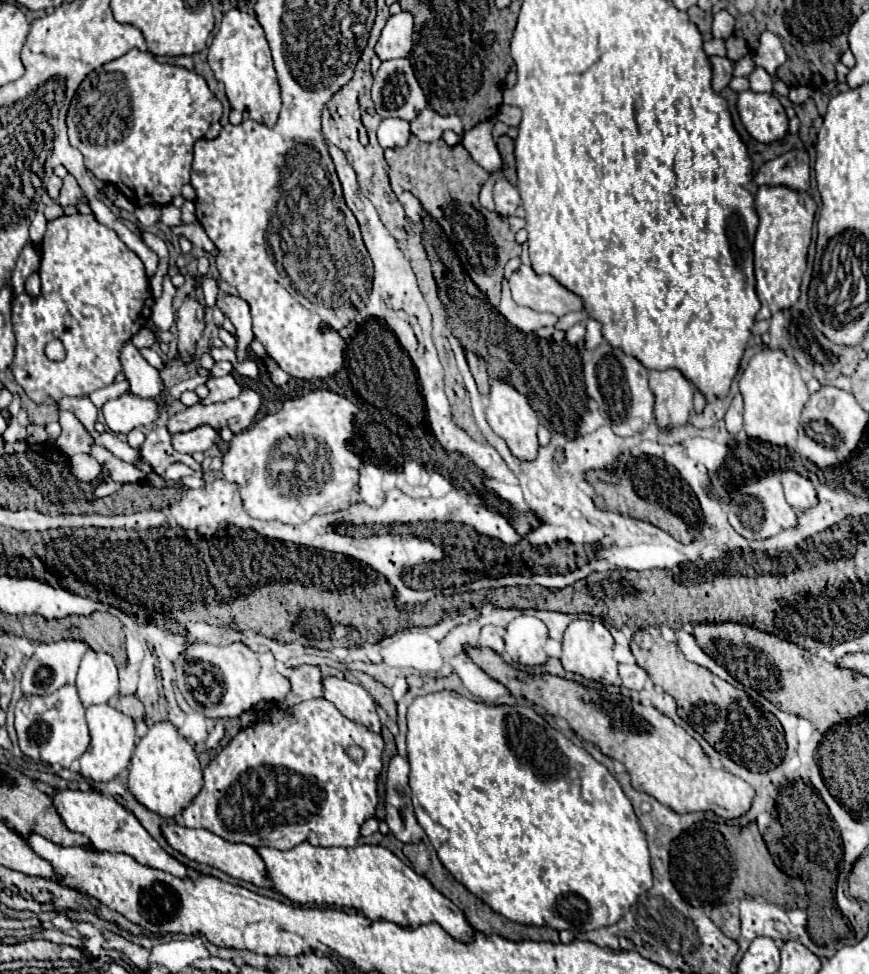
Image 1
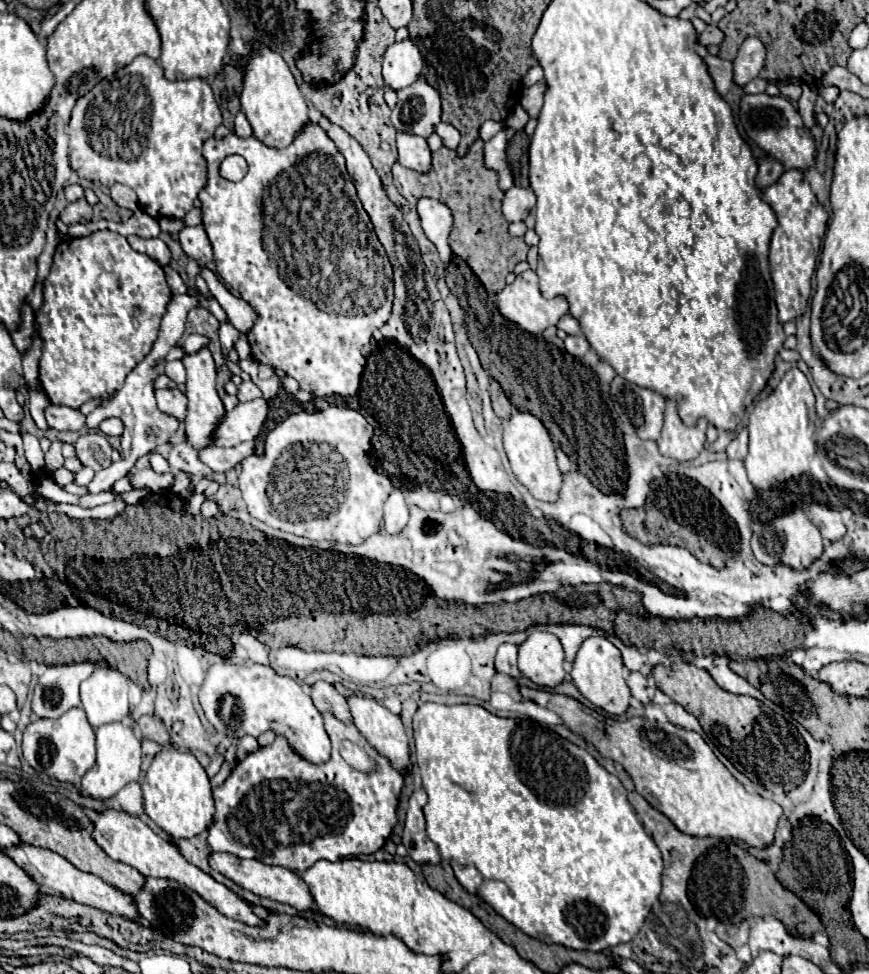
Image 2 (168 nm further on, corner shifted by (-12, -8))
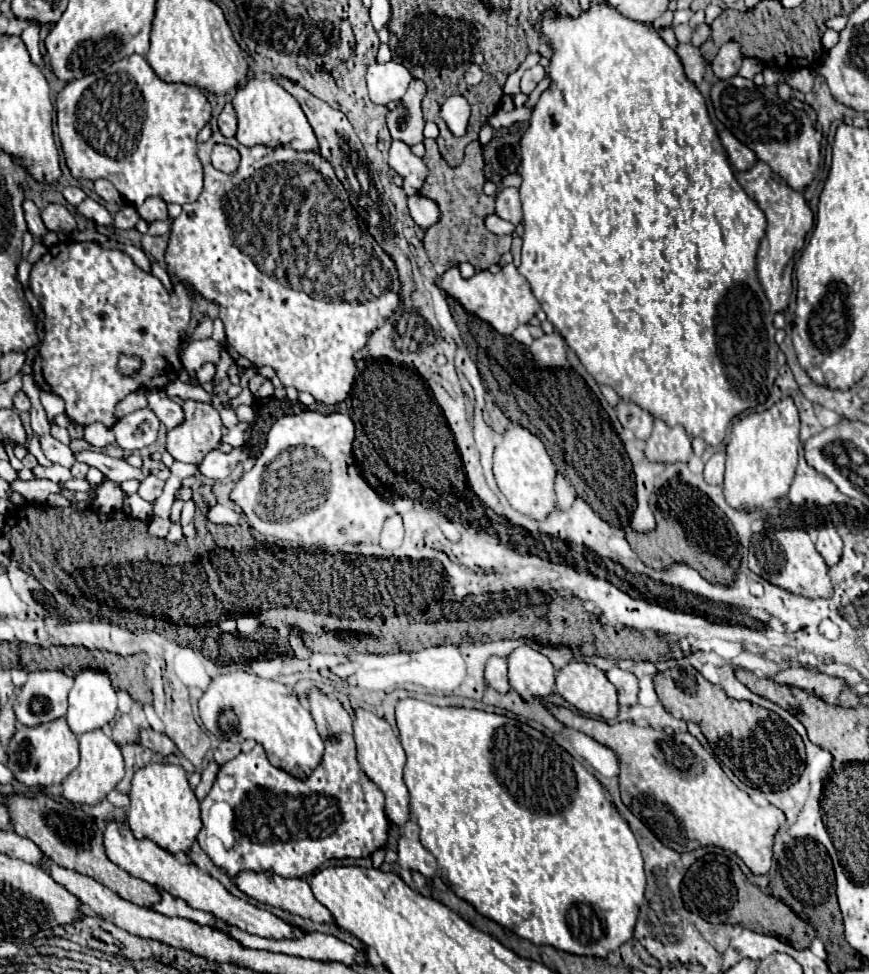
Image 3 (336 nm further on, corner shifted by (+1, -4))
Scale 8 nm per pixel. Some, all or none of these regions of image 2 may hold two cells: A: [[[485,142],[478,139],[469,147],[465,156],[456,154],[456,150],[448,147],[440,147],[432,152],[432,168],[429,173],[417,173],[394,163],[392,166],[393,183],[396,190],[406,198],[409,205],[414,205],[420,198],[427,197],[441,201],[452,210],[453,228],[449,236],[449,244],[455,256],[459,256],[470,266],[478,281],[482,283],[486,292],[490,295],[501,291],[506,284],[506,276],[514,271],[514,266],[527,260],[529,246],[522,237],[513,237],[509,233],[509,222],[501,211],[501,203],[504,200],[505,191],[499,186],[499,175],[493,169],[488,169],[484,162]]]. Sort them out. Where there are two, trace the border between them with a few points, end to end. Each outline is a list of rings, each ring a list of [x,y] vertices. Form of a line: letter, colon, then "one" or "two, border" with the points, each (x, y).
A: one

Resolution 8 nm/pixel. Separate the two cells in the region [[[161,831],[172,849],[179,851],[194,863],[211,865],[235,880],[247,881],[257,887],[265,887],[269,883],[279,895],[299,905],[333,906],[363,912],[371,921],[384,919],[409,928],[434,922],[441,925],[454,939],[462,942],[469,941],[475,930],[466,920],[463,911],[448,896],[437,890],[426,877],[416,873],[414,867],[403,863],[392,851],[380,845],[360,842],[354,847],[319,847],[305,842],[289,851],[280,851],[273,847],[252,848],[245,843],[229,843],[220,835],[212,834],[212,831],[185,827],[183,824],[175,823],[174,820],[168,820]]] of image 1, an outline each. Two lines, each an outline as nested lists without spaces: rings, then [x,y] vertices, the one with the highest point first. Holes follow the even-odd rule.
[[[168,820],[168,823],[162,826],[161,831],[172,849],[179,851],[196,864],[211,865],[235,880],[247,881],[257,887],[265,887],[269,883],[264,861],[250,845],[229,843],[220,835],[212,834],[212,831],[185,827],[183,824],[175,823],[174,820]]]
[[[360,842],[354,847],[319,847],[311,843],[300,843],[289,851],[273,847],[255,847],[266,868],[269,886],[289,901],[307,906],[333,906],[363,912],[368,919],[393,921],[402,927],[415,928],[425,923],[438,923],[454,939],[466,942],[471,939],[474,928],[466,920],[463,911],[448,896],[437,890],[426,877],[416,873],[414,867],[403,863],[386,847]]]

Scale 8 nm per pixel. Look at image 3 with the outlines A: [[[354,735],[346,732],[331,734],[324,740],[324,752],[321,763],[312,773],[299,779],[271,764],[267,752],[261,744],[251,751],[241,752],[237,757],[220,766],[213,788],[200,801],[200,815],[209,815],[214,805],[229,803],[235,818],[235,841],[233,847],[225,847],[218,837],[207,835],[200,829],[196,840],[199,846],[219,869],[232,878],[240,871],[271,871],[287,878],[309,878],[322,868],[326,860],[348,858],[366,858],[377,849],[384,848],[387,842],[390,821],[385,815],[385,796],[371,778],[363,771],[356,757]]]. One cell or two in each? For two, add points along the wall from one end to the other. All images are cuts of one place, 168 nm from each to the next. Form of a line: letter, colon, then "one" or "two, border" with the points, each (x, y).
A: one

